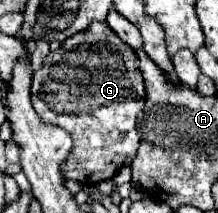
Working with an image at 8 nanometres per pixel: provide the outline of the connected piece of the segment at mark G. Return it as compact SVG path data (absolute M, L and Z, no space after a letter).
M90 23L88 29L72 35L72 39L66 39L58 51L50 51L50 55L46 55L42 69L38 69L32 79L32 105L40 119L44 119L46 123L60 125L74 139L72 155L68 155L64 163L66 179L78 183L80 179L84 179L86 183L100 183L102 179L112 179L124 165L124 161L136 155L140 143L136 131L136 115L144 107L144 81L136 67L136 55L132 47L120 43L120 37L106 23Z

